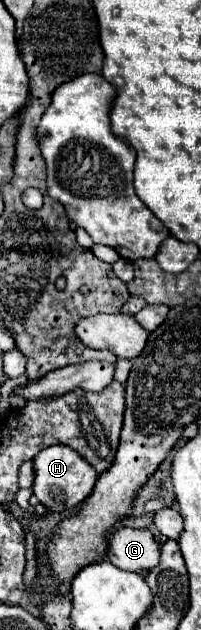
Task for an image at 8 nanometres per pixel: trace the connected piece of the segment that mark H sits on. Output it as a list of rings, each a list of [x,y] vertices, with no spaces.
[[[51,445],[35,457],[33,491],[39,503],[45,505],[49,511],[65,511],[79,507],[91,495],[95,481],[97,481],[97,471],[93,469],[93,465],[67,445]]]

